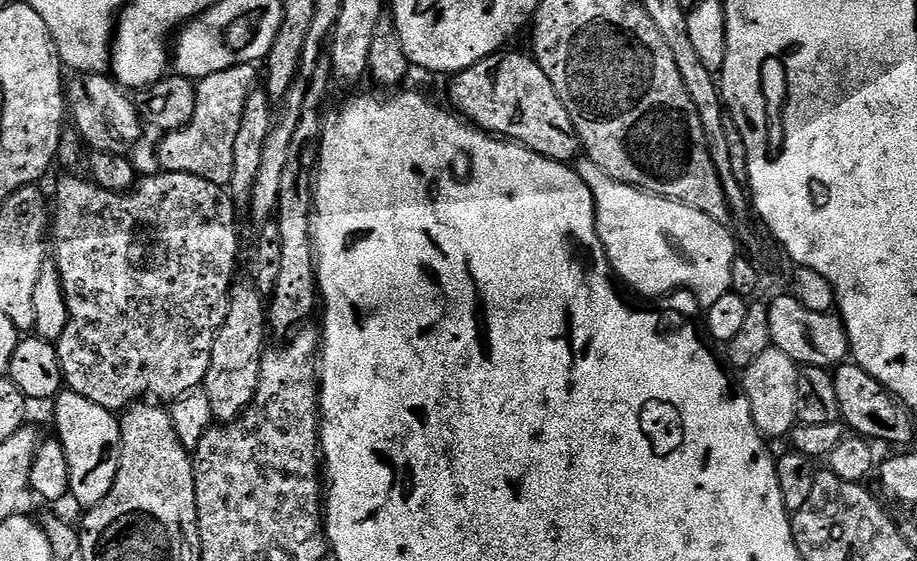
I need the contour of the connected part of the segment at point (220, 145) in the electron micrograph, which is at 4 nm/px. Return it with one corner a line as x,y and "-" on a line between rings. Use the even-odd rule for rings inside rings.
239,64
230,70
218,70
196,84
198,102
194,106
194,118
182,130
167,133
159,141
160,166
166,172
194,174
221,186
232,183
234,174
234,141
238,126
242,126
242,110
246,110
246,98
257,87
256,64

